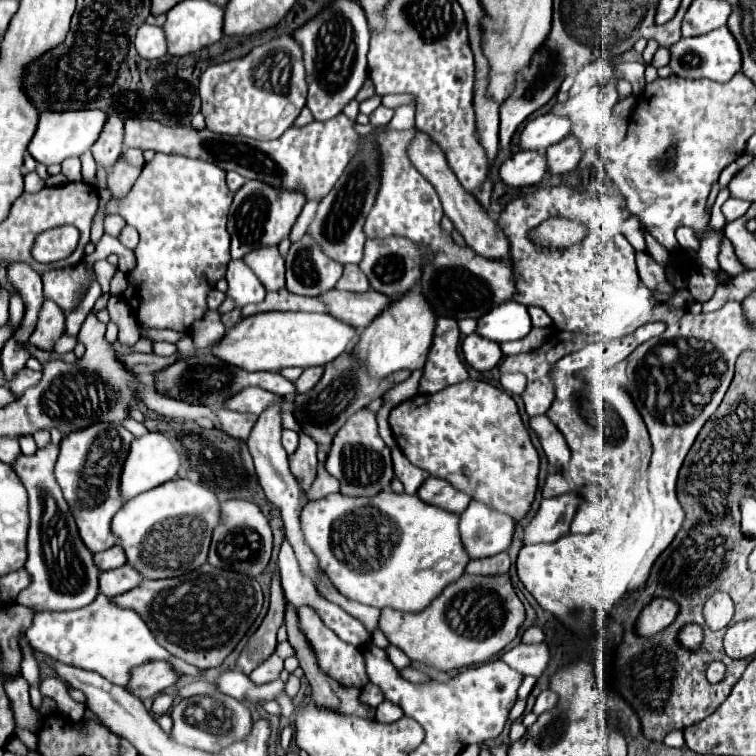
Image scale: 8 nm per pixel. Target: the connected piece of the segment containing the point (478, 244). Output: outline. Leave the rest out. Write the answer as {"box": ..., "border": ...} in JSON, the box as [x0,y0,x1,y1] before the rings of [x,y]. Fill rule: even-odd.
{"box":[408,133,508,261],"border":[[[418,133],[416,139],[412,141],[412,147],[408,149],[408,153],[410,153],[410,159],[412,159],[414,167],[434,185],[434,189],[436,189],[440,201],[442,201],[444,213],[452,219],[454,227],[462,233],[466,245],[472,247],[480,257],[486,257],[486,259],[492,259],[492,261],[506,259],[508,257],[508,239],[506,239],[506,235],[494,223],[494,219],[478,205],[478,201],[468,191],[464,191],[464,187],[460,187],[460,181],[456,179],[454,171],[448,167],[444,151],[434,141],[430,141],[426,133]]]}

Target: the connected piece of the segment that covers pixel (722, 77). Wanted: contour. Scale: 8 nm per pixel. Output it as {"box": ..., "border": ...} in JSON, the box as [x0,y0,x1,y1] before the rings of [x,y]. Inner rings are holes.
{"box":[668,27,742,83],"border":[[[720,27],[720,29],[710,31],[706,35],[682,37],[678,43],[674,43],[670,47],[668,67],[678,77],[690,77],[690,79],[706,77],[706,79],[712,79],[712,81],[718,81],[718,83],[726,83],[728,79],[732,79],[734,73],[740,71],[742,59],[740,59],[740,49],[736,45],[736,39],[728,31],[728,27]]]}

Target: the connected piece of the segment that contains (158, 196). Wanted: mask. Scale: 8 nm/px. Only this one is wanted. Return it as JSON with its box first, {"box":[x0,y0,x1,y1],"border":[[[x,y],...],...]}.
{"box":[106,153,234,331],"border":[[[156,153],[154,159],[144,165],[130,193],[122,201],[110,199],[106,203],[106,215],[122,215],[124,221],[140,233],[140,243],[134,249],[138,263],[134,271],[128,273],[128,289],[124,291],[124,299],[128,305],[132,305],[132,311],[142,325],[154,329],[166,327],[174,331],[186,331],[196,319],[204,315],[208,309],[206,297],[212,289],[212,283],[216,285],[216,281],[226,275],[226,265],[230,261],[230,235],[226,231],[226,217],[232,199],[234,193],[226,187],[226,171],[214,163],[188,159],[184,155]]]}

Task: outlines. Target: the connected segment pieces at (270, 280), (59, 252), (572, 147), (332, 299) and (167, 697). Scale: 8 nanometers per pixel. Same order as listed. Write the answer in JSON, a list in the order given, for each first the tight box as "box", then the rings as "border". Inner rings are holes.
[{"box":[244,247,284,291],"border":[[[264,247],[252,251],[244,257],[244,263],[254,271],[254,275],[264,283],[266,291],[278,291],[284,287],[284,259],[278,247]]]},{"box":[32,225,80,263],"border":[[[72,225],[48,229],[38,235],[32,255],[40,263],[52,263],[52,261],[66,259],[68,255],[74,253],[78,239],[80,239],[80,231]]]},{"box":[546,135,582,173],"border":[[[568,135],[554,147],[548,147],[546,157],[548,157],[550,173],[568,173],[578,167],[580,159],[582,159],[582,151],[580,151],[580,145],[576,143],[576,137]]]},{"box":[322,289,394,331],"border":[[[332,289],[332,291],[326,291],[322,299],[326,301],[330,315],[344,319],[358,331],[366,329],[368,323],[372,323],[376,315],[384,313],[384,309],[388,309],[388,305],[394,301],[392,297],[380,295],[372,289],[364,293],[348,293],[348,291]]]},{"box":[152,693,174,715],"border":[[[160,693],[160,695],[154,697],[152,711],[158,713],[158,715],[160,715],[160,713],[166,713],[166,711],[172,707],[172,703],[174,703],[174,695],[170,695],[170,693]]]}]

